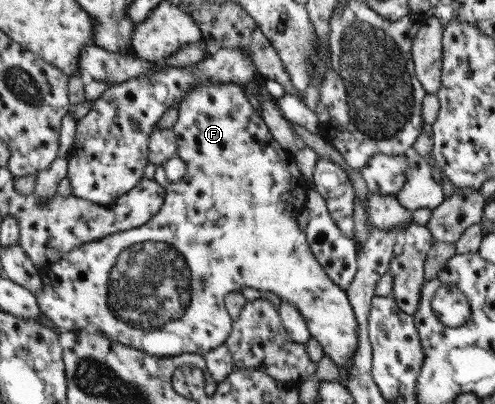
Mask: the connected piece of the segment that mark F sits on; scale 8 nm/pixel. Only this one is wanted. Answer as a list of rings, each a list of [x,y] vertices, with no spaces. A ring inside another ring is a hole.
[[[196,82],[196,85],[189,92],[186,92],[186,95],[183,96],[183,98],[178,102],[177,119],[170,129],[177,143],[176,154],[179,157],[179,160],[185,164],[185,174],[183,174],[179,180],[169,181],[165,177],[165,173],[163,172],[161,165],[157,165],[155,167],[152,179],[163,190],[163,205],[159,208],[159,211],[157,211],[157,215],[153,215],[153,217],[151,217],[151,219],[149,219],[146,224],[143,224],[138,228],[131,228],[125,232],[117,232],[113,235],[109,235],[107,238],[99,239],[96,241],[89,241],[88,243],[77,246],[69,252],[69,256],[65,256],[65,260],[61,260],[55,263],[55,265],[53,265],[53,267],[51,267],[49,270],[41,270],[41,278],[44,282],[44,289],[43,292],[41,294],[37,294],[37,296],[42,311],[46,315],[47,319],[51,321],[51,323],[53,323],[57,328],[60,328],[61,331],[64,332],[83,331],[83,329],[91,328],[94,331],[101,332],[101,335],[105,336],[105,339],[109,339],[113,342],[118,342],[119,344],[124,344],[125,346],[146,352],[151,356],[177,356],[179,354],[183,354],[184,352],[194,352],[195,354],[204,355],[206,352],[209,352],[210,350],[213,350],[214,348],[224,344],[225,339],[227,339],[227,336],[229,336],[231,332],[231,320],[227,314],[226,308],[224,307],[225,295],[229,294],[230,292],[240,292],[243,287],[249,287],[255,288],[255,290],[258,290],[261,294],[265,291],[274,292],[277,294],[277,296],[279,296],[281,301],[295,305],[297,310],[301,313],[301,318],[305,320],[305,326],[307,326],[307,332],[309,332],[310,338],[315,339],[320,344],[323,354],[329,356],[329,358],[334,362],[336,366],[342,365],[352,358],[354,352],[356,351],[357,319],[355,319],[355,316],[353,316],[351,305],[348,303],[346,297],[346,291],[341,290],[336,284],[333,284],[333,281],[329,280],[329,277],[325,274],[323,268],[321,268],[321,266],[317,263],[317,260],[315,260],[313,254],[311,254],[311,250],[309,250],[309,246],[305,238],[305,233],[303,232],[303,226],[300,225],[297,220],[300,216],[300,213],[305,211],[306,193],[308,192],[309,186],[302,178],[299,169],[297,169],[293,156],[281,148],[281,146],[273,139],[273,137],[271,137],[269,129],[267,129],[267,126],[263,123],[263,120],[259,114],[253,110],[253,107],[246,100],[247,98],[245,98],[242,85],[233,84],[232,82]]]

